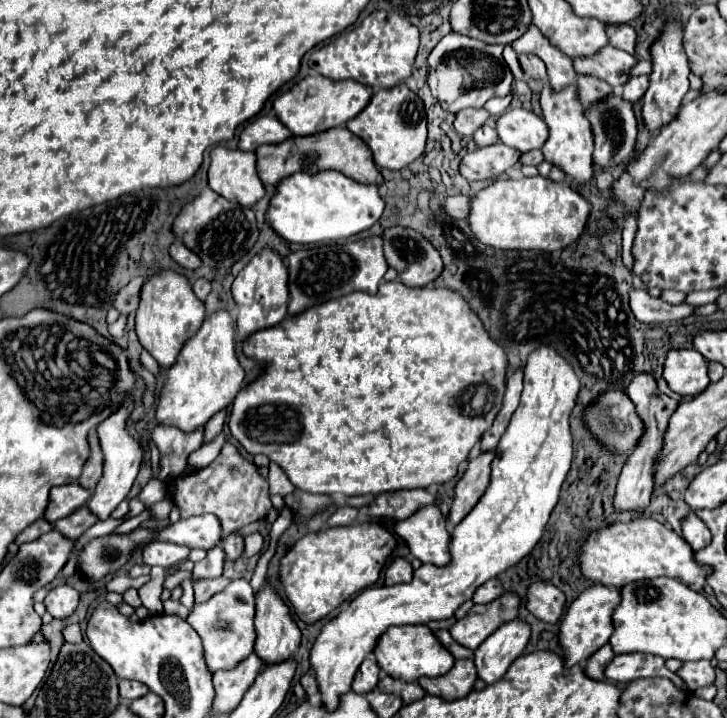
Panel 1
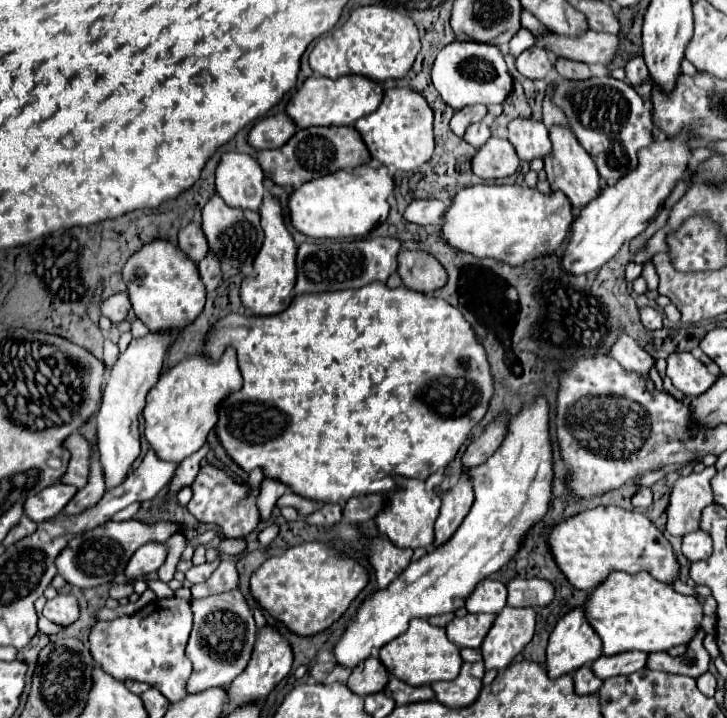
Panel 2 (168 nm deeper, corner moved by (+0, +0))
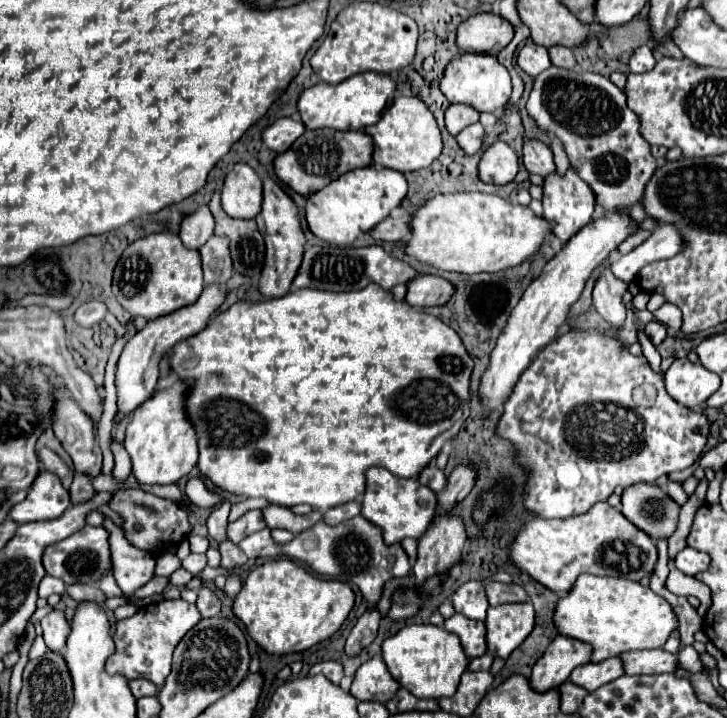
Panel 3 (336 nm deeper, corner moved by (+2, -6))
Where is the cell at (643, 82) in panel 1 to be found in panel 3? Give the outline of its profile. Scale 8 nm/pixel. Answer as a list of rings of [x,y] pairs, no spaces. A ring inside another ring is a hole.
[[[641,46],[633,52],[631,60],[629,60],[629,70],[633,74],[643,74],[643,72],[649,72],[651,68],[655,66],[655,56],[651,52],[649,46]]]

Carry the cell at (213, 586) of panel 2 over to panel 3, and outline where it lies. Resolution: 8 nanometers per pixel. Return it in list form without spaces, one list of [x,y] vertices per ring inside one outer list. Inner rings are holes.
[[[205,586],[199,590],[197,608],[199,608],[199,612],[201,612],[203,618],[217,616],[217,614],[221,612],[221,604],[223,604],[223,600],[221,600],[221,596],[219,596],[215,590],[205,588]]]

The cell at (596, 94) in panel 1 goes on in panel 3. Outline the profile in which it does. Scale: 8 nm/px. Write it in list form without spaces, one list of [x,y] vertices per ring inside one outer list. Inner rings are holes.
[[[553,46],[553,48],[549,48],[549,56],[551,56],[553,66],[557,66],[557,68],[569,68],[569,70],[573,70],[575,64],[577,64],[573,52],[569,48],[565,48],[565,46]]]

